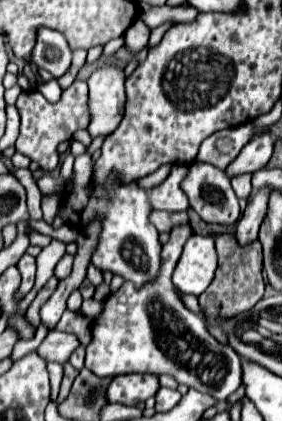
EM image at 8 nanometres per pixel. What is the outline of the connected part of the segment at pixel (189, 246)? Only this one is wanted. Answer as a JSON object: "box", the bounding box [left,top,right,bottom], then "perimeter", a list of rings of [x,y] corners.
{"box":[172,235,218,295],"perimeter":[[[192,235],[178,259],[172,275],[174,287],[184,295],[200,295],[214,279],[218,263],[216,245],[212,237]]]}

